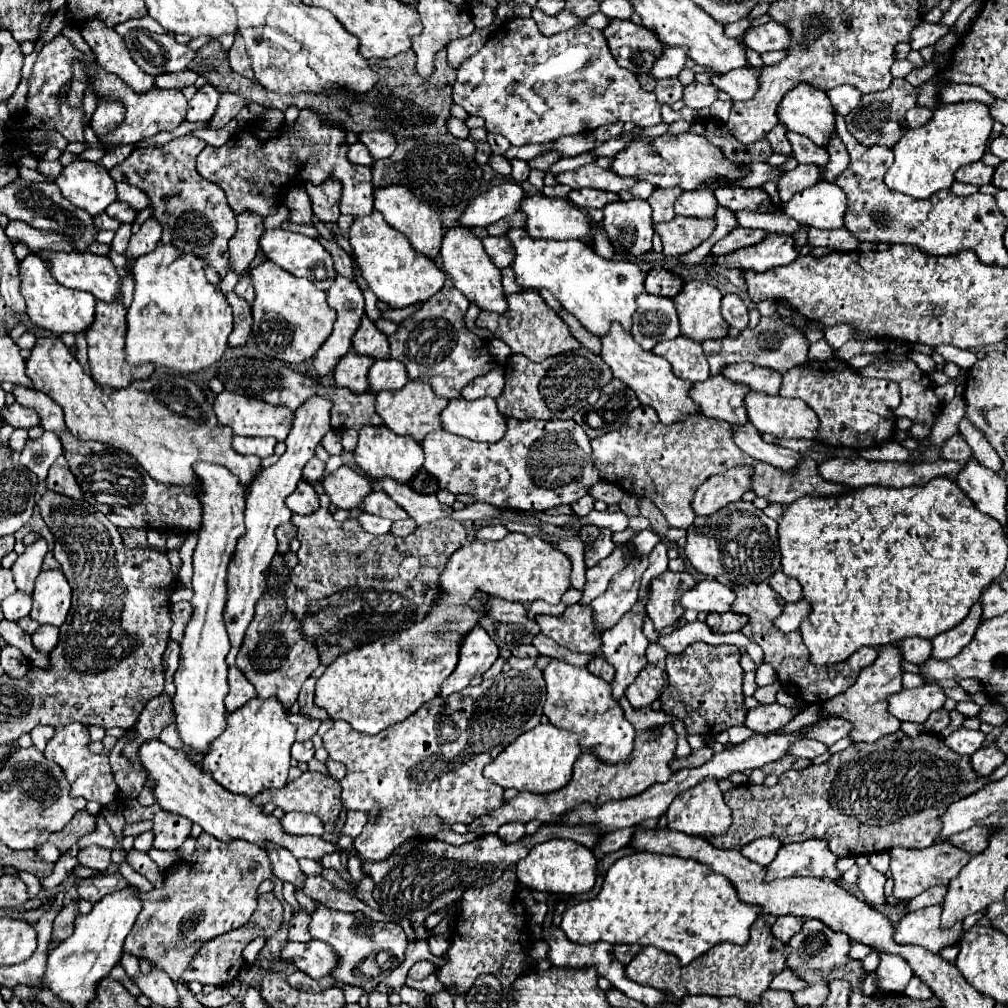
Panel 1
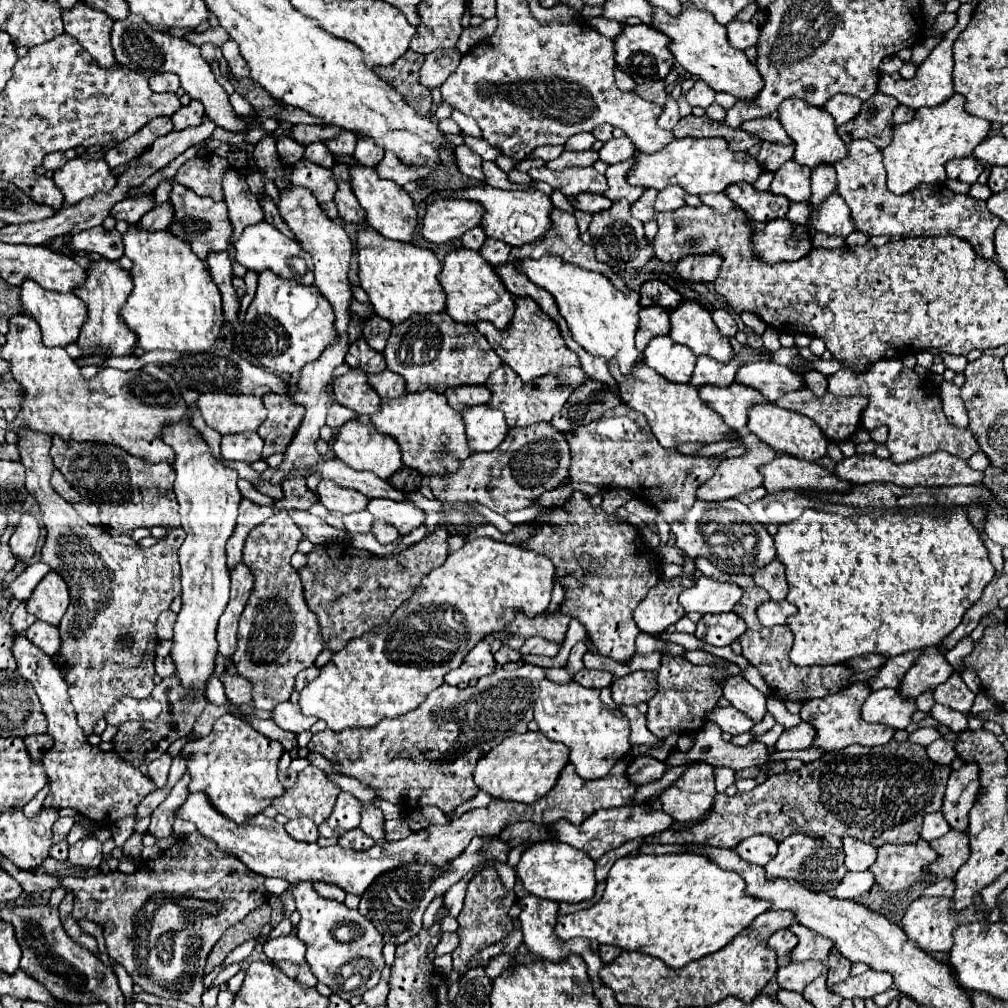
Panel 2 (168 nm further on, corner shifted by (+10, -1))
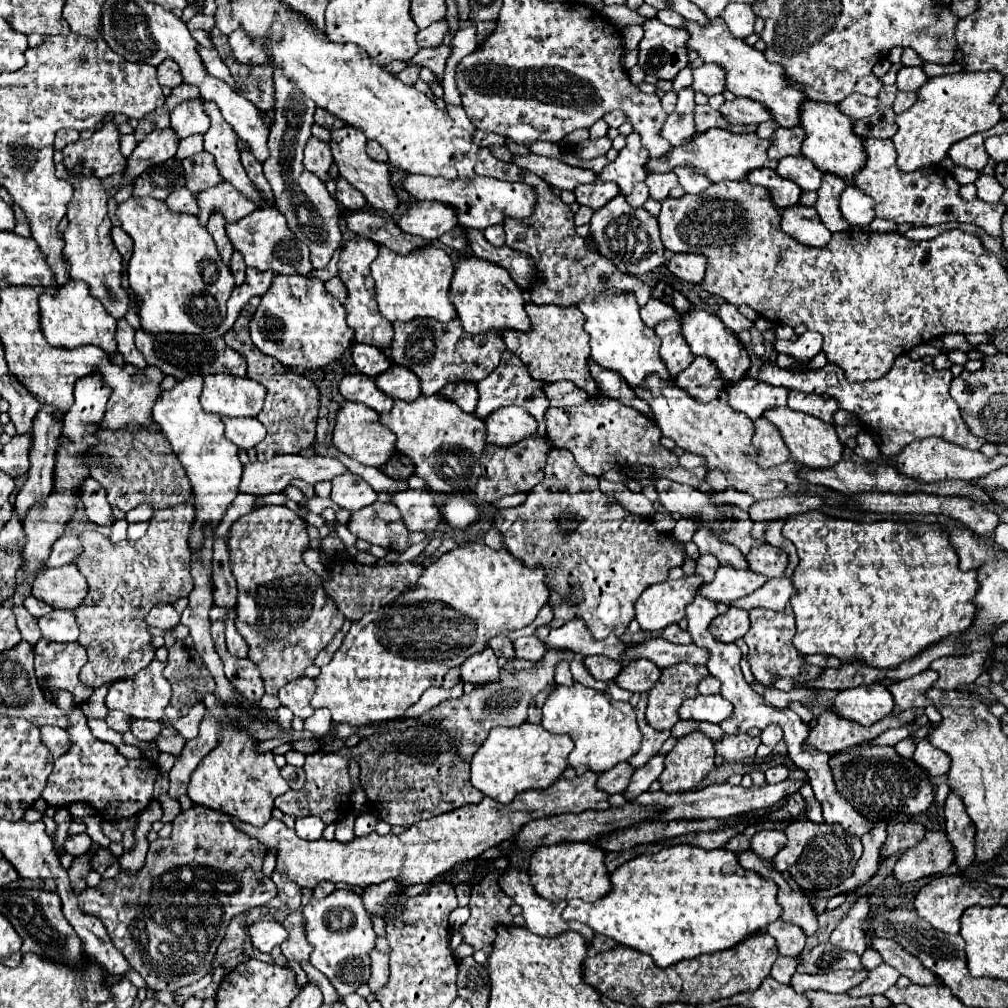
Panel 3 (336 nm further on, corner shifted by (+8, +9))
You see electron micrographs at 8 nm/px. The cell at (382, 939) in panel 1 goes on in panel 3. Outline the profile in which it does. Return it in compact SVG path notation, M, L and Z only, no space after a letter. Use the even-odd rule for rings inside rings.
M335 889L323 899L311 897L303 907L307 941L313 945L309 963L319 969L337 989L339 995L355 993L361 983L367 983L371 973L371 951L375 949L375 931L369 913L363 909L359 895L351 889Z

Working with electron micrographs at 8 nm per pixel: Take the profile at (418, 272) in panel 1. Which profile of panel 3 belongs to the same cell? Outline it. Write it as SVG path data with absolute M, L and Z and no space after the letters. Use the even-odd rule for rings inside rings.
M379 245L379 255L371 263L371 275L375 279L379 313L387 321L411 321L415 317L433 317L437 321L451 321L457 317L447 293L453 277L451 257L439 247L413 249L409 255L399 255L385 245Z

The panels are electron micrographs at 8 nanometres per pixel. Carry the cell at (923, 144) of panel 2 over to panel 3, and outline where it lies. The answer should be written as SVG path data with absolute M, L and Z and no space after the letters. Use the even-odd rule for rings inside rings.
M991 71L991 73L951 73L951 75L943 75L943 77L931 77L929 83L925 83L925 87L917 93L915 105L911 109L907 109L905 113L899 113L895 119L899 125L899 131L893 137L893 145L897 149L897 167L903 173L909 173L909 171L917 171L921 167L939 165L945 159L945 155L953 143L995 127L1001 121L999 105L993 103L993 97L995 97L999 85L1001 85L1001 77L995 71Z

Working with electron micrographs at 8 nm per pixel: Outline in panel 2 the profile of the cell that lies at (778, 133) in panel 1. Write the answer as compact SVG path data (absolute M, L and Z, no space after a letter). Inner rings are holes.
M763 143L757 155L757 161L765 171L777 171L783 163L793 159L793 145L779 145L779 143Z

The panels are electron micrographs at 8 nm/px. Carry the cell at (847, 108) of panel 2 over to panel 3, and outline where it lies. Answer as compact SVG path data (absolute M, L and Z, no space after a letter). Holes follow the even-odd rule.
M851 93L837 107L843 115L857 121L857 119L863 119L863 117L869 117L871 113L875 113L877 99L875 97L865 97L865 95L859 95L859 93Z

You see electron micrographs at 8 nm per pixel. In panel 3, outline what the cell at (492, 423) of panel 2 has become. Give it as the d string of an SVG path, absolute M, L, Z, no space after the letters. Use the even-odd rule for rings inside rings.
M511 405L491 413L491 417L485 419L485 429L487 443L513 445L515 441L521 441L521 437L527 437L527 433L535 433L537 423L523 407Z

